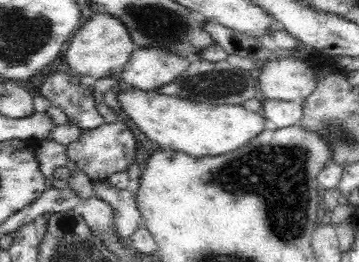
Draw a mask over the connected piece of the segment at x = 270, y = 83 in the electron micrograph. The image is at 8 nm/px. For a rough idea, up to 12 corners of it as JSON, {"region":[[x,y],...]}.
{"region":[[273,56],[255,72],[261,99],[302,103],[315,70]]}

